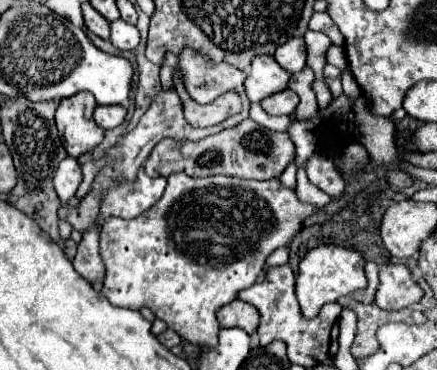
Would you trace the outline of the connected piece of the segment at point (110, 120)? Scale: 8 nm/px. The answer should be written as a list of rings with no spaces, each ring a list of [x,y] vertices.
[[[97,106],[93,118],[101,128],[109,130],[109,128],[115,128],[115,126],[123,124],[125,114],[127,114],[125,106]]]

